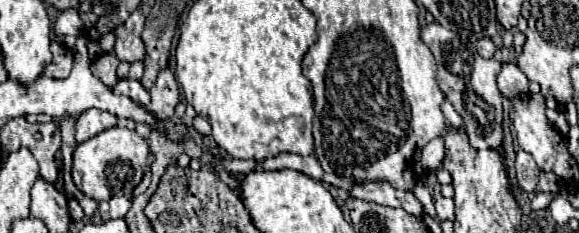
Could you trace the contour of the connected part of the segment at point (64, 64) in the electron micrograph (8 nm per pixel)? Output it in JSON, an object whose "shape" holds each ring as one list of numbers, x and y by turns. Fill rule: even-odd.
{"shape":[[56,41,50,43,50,51,52,51,54,59,52,59,52,63,46,67,44,75,52,75,52,77,68,77,72,65,74,65,74,53,72,53,68,47,58,45]]}

